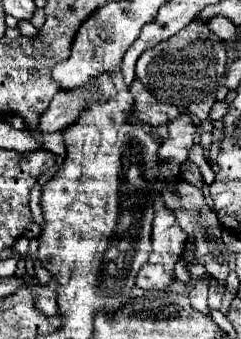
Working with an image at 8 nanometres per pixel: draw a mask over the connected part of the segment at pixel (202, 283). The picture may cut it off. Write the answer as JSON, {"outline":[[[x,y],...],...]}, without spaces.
{"outline":[[[200,276],[198,284],[194,286],[194,290],[190,292],[190,302],[196,310],[200,310],[202,314],[210,314],[210,308],[206,304],[208,298],[208,286],[206,286],[206,276]]]}

